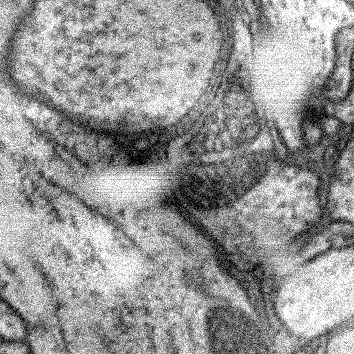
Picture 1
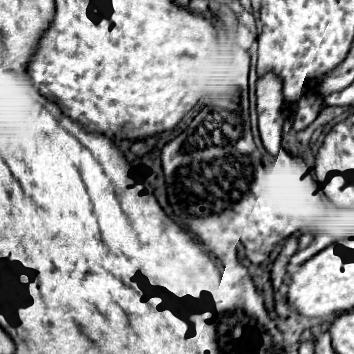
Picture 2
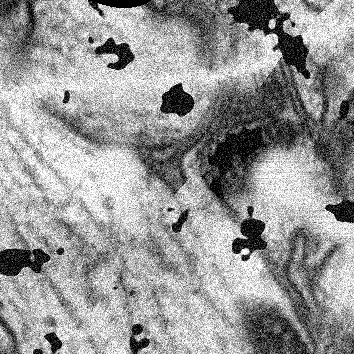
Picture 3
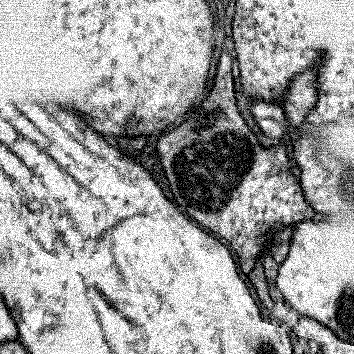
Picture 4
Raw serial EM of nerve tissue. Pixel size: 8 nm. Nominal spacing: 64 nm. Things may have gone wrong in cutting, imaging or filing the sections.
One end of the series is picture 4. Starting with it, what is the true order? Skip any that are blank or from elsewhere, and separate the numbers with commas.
4, 3, 2, 1

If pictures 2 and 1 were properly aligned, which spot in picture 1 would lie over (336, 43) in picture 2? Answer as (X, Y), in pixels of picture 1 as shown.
(314, 52)

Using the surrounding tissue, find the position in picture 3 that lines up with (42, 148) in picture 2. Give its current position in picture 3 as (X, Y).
(47, 159)

